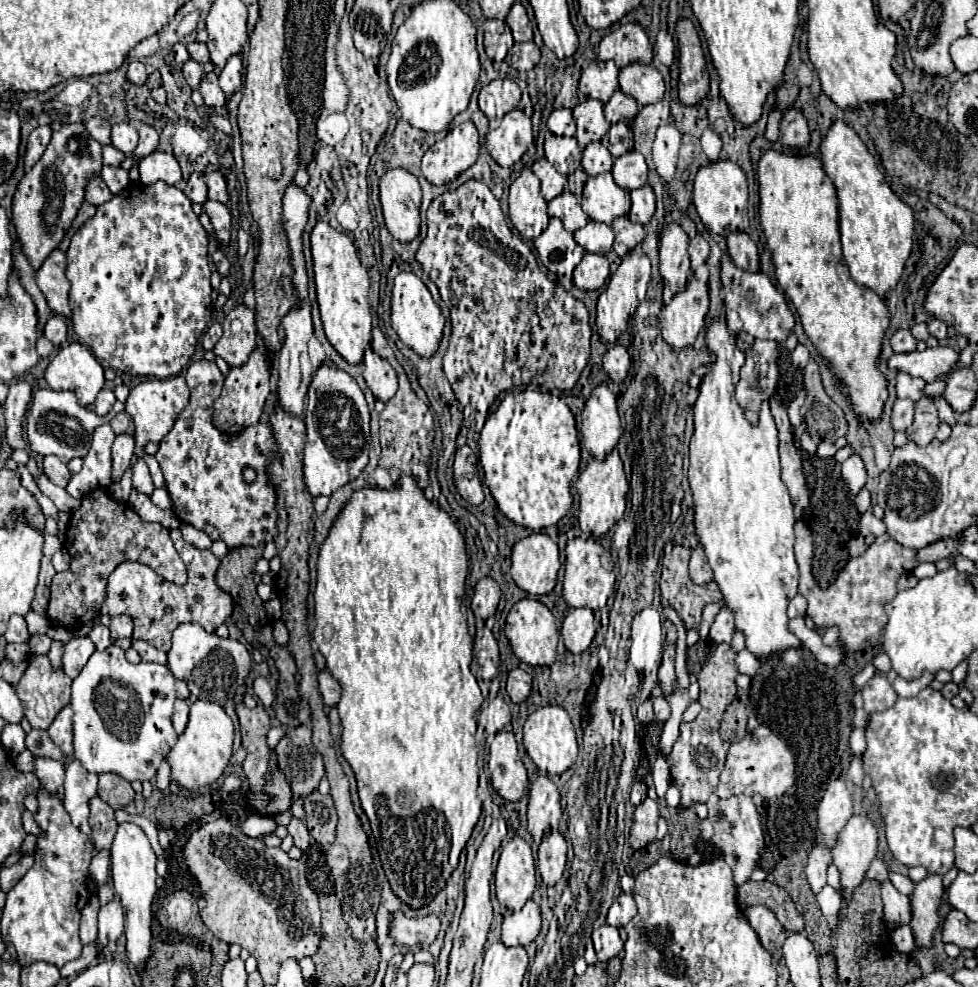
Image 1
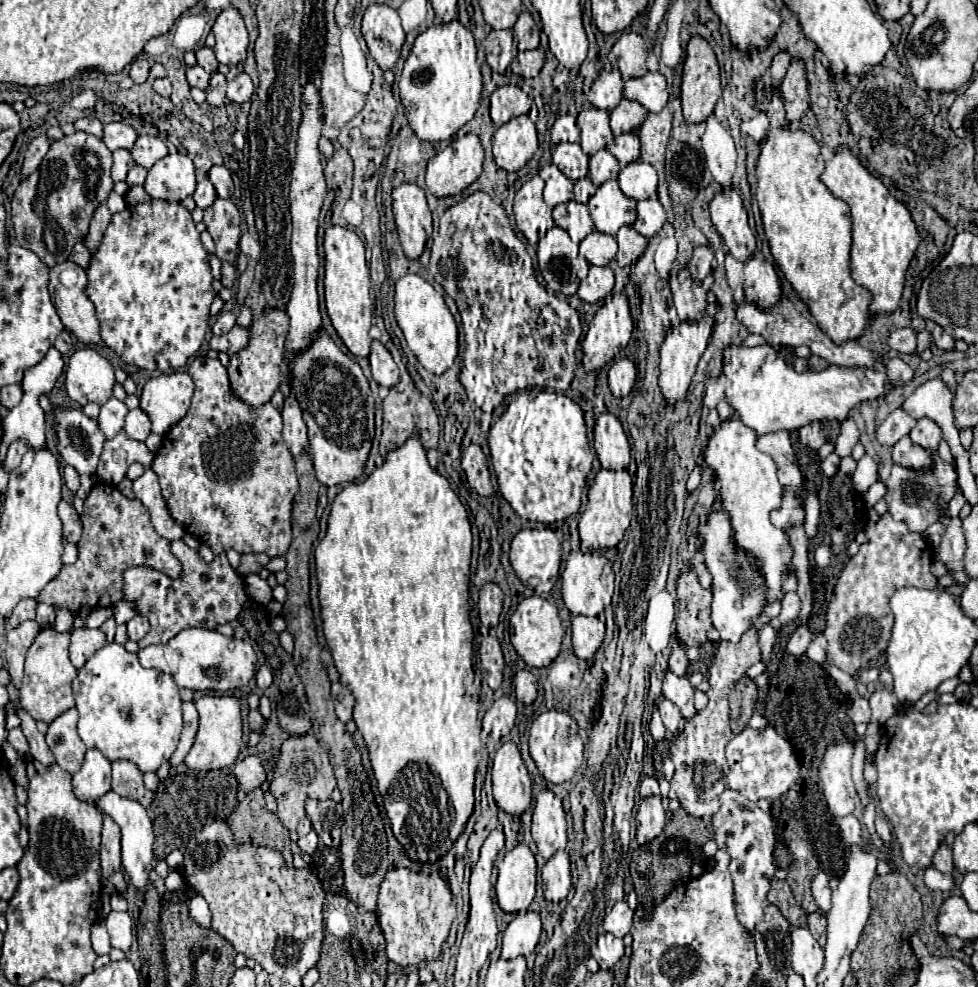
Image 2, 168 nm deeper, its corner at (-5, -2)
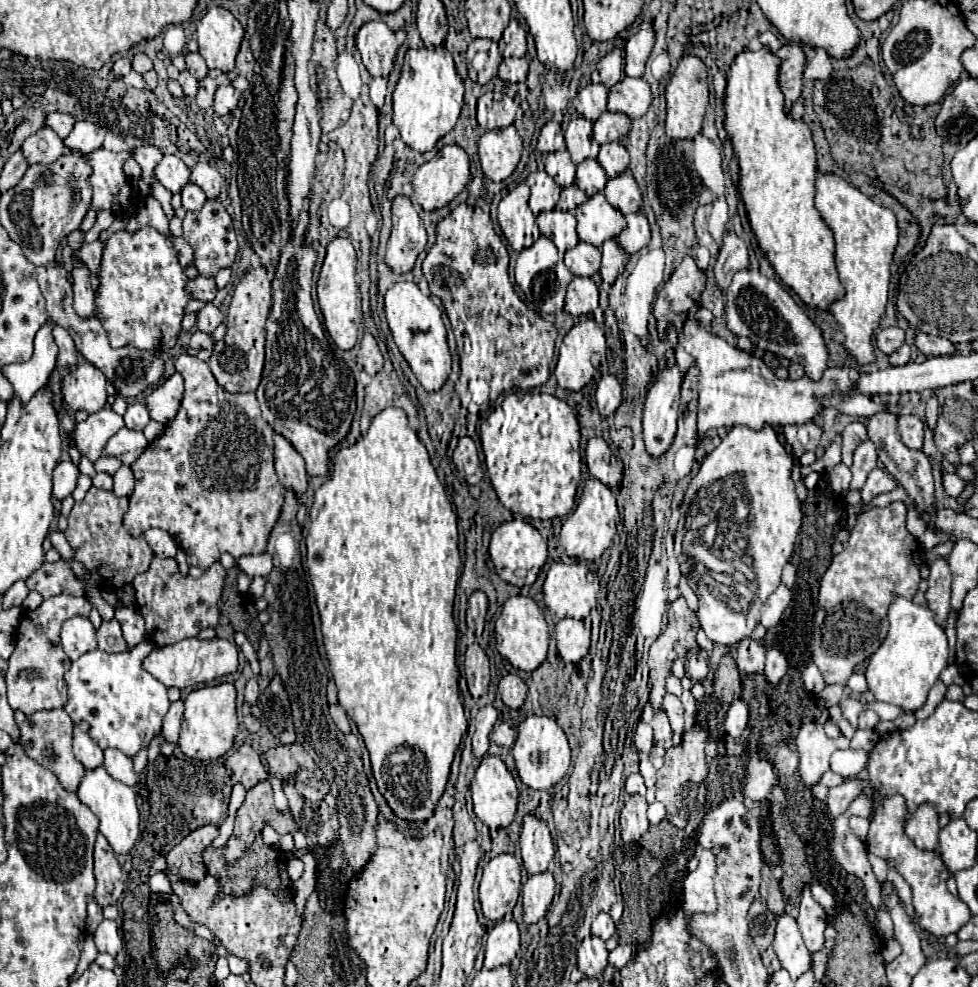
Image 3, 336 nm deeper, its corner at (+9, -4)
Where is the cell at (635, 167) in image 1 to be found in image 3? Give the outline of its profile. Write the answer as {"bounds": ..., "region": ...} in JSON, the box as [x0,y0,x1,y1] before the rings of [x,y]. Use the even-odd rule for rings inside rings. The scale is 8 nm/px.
{"bounds":[604,171,642,215],"region":[[[624,171],[622,175],[610,179],[604,189],[604,195],[606,195],[606,201],[622,215],[638,213],[642,207],[642,195],[630,171]]]}

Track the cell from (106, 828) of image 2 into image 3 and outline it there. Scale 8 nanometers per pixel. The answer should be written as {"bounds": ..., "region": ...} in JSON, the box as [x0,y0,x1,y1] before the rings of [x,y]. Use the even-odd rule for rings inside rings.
{"bounds":[94,833,124,907],"region":[[[98,833],[96,847],[94,847],[94,875],[96,875],[94,901],[100,907],[116,905],[124,891],[122,869],[116,859],[116,853],[112,851],[112,847],[108,845],[102,833]]]}

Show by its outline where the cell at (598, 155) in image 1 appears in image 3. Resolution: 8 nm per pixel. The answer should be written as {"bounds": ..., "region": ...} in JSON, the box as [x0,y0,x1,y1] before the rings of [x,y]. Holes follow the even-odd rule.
{"bounds":[576,159,608,197],"region":[[[596,159],[582,161],[582,165],[578,165],[576,185],[578,185],[588,197],[600,193],[600,191],[606,187],[606,181],[608,181],[608,177],[606,177],[602,165],[600,165]]]}

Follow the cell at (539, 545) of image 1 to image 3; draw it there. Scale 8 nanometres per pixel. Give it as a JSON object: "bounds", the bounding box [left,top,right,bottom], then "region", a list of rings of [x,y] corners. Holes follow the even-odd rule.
{"bounds":[490,519,548,587],"region":[[[512,519],[512,521],[504,521],[500,523],[490,539],[490,559],[496,567],[496,573],[518,587],[524,585],[532,585],[538,577],[538,571],[542,569],[542,565],[546,563],[548,557],[548,545],[542,539],[542,535],[538,533],[536,527],[532,527],[530,523],[522,521],[522,519]]]}

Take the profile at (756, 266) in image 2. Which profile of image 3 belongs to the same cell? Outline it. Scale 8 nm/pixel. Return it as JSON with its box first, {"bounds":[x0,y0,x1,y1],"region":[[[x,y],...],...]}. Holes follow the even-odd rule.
{"bounds":[726,269,828,381],"region":[[[758,269],[738,271],[726,291],[726,299],[726,321],[734,335],[748,337],[756,347],[762,345],[774,355],[804,365],[804,375],[812,381],[822,379],[822,373],[828,369],[828,347],[822,329],[776,279],[762,275]]]}

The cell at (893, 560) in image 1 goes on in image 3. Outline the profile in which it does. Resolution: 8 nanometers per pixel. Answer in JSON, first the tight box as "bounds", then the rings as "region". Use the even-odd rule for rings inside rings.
{"bounds":[812,501,922,685],"region":[[[902,501],[890,503],[886,507],[872,507],[870,511],[858,517],[856,527],[850,531],[850,539],[844,543],[844,551],[832,559],[828,571],[820,581],[818,611],[814,617],[812,659],[818,665],[826,683],[846,685],[848,677],[854,673],[854,667],[880,647],[888,633],[886,613],[890,603],[894,603],[898,595],[912,599],[918,591],[922,559],[916,553],[920,553],[920,549],[922,547],[916,541],[916,537],[906,529],[906,505]]]}

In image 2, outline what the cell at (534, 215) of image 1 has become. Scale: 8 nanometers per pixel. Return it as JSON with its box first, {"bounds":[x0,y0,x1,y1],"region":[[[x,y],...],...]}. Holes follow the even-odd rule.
{"bounds":[514,175,555,247],"region":[[[536,175],[530,181],[526,181],[516,191],[516,197],[514,197],[516,225],[532,247],[536,247],[538,239],[555,225],[552,209],[548,209],[548,205],[542,199],[542,189],[544,189],[544,181]]]}

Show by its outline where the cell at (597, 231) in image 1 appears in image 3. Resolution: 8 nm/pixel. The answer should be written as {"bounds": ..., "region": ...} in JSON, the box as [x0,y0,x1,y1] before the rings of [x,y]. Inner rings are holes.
{"bounds":[564,243,600,277],"region":[[[578,243],[574,249],[566,251],[564,263],[576,277],[592,277],[600,269],[600,249],[594,245]]]}

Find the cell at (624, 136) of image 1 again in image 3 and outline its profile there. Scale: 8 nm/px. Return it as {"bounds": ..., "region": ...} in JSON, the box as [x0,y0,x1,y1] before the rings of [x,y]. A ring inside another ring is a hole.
{"bounds":[598,141,630,179],"region":[[[614,141],[614,143],[606,143],[606,145],[600,147],[598,163],[606,171],[606,175],[612,179],[612,177],[622,175],[628,169],[630,155],[628,155],[628,151],[626,151],[626,147],[622,143]]]}

